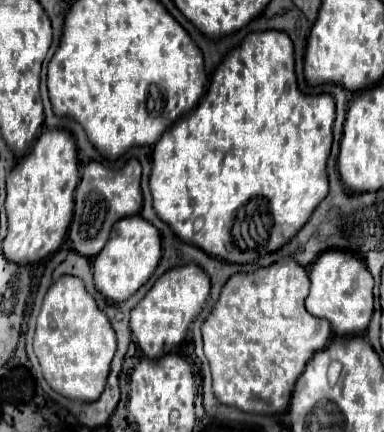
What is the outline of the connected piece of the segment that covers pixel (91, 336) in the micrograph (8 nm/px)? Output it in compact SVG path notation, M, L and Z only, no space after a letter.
M61 276L45 294L33 348L43 368L43 376L53 390L71 400L93 402L105 388L117 342L109 318L99 310L83 282L75 276Z

